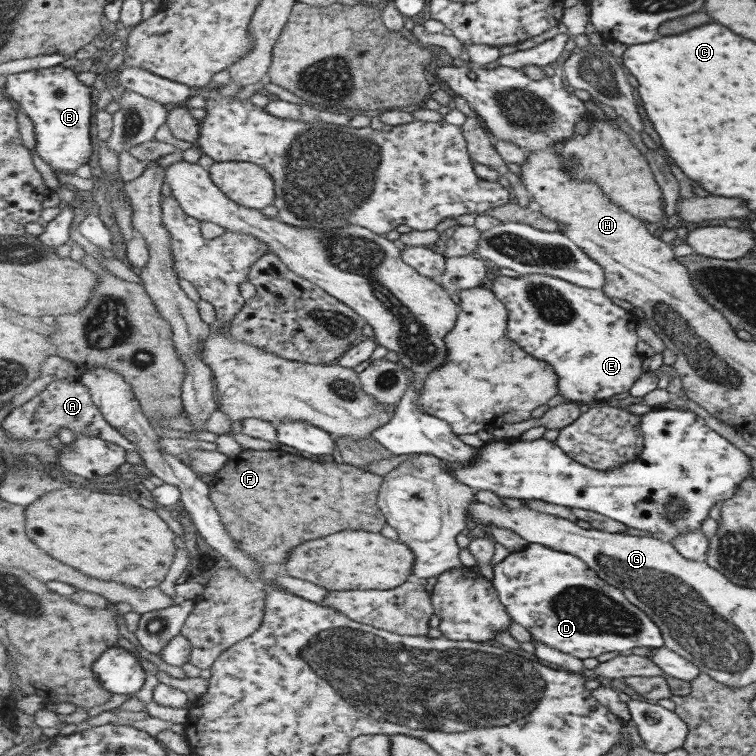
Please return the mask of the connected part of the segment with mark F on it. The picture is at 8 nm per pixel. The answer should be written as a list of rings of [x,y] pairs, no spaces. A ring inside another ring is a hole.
[[[283,448],[242,450],[238,455],[230,456],[223,470],[214,475],[210,497],[231,537],[244,552],[264,565],[279,563],[284,566],[292,551],[305,542],[350,529],[380,533],[388,523],[378,505],[384,479],[384,475],[373,474],[339,459],[313,461],[299,454],[287,453]]]

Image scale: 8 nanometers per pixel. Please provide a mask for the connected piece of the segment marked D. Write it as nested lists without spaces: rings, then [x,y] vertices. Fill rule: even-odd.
[[[530,543],[526,551],[512,553],[505,560],[494,564],[492,580],[514,622],[527,628],[535,641],[547,644],[550,648],[565,654],[587,660],[607,652],[621,654],[633,648],[659,649],[666,646],[660,625],[648,613],[633,604],[621,589],[609,585],[600,578],[581,557],[560,552],[559,549],[549,548],[543,544]]]

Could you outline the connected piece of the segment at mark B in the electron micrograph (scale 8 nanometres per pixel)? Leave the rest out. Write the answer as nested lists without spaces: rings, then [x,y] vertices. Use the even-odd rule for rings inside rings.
[[[63,64],[51,68],[31,70],[7,76],[3,92],[17,103],[19,109],[31,118],[37,145],[35,150],[51,167],[53,173],[75,173],[93,156],[91,146],[91,116],[93,117],[93,90],[80,80],[78,73]]]

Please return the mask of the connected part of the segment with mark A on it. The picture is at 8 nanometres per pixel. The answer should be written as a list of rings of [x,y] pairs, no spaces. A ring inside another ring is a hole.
[[[80,377],[51,381],[37,396],[11,410],[2,422],[2,427],[7,432],[7,436],[17,440],[46,440],[51,436],[59,437],[61,429],[67,427],[75,431],[76,435],[89,433],[89,435],[97,435],[109,442],[121,445],[128,451],[137,452],[139,450],[133,441],[123,436],[123,433],[105,419],[101,409],[93,400],[91,390],[82,383]]]

